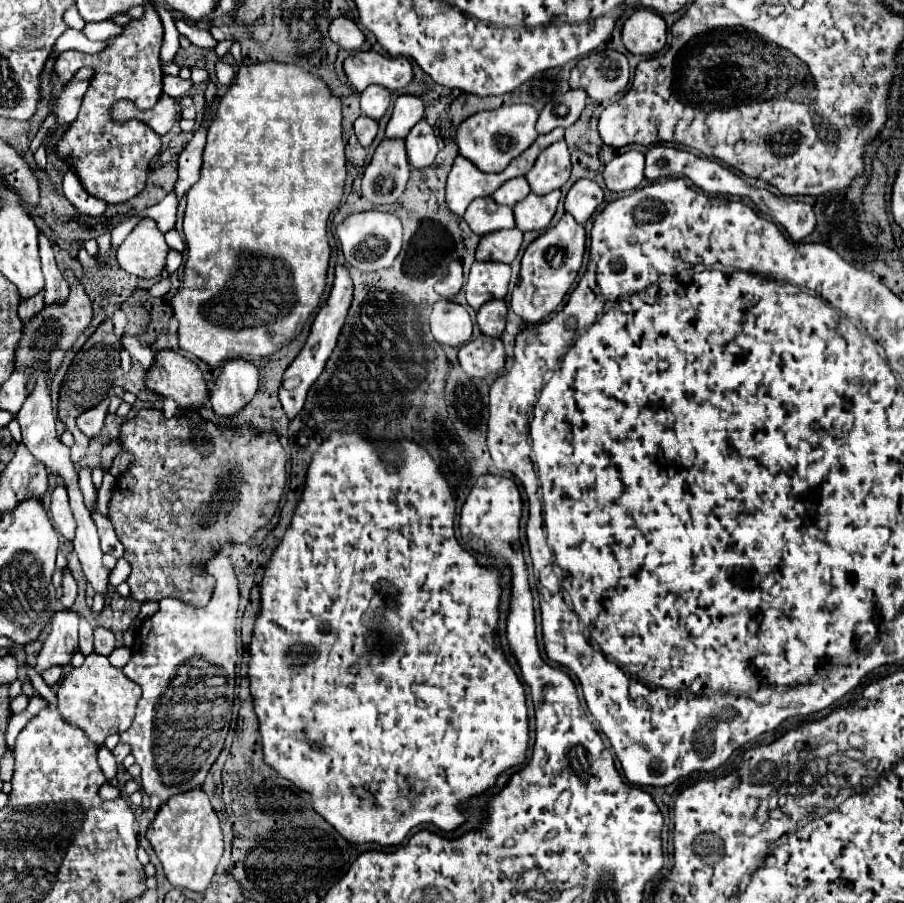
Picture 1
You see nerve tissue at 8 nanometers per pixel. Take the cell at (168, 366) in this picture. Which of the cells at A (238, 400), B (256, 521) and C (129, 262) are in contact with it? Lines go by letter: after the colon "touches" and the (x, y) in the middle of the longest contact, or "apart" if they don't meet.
A: touches (208, 393)
B: touches (190, 408)
C: apart

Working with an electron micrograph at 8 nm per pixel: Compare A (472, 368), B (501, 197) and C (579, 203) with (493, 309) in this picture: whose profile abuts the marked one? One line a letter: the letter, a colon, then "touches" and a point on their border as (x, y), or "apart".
A: touches (490, 335)
B: apart
C: apart

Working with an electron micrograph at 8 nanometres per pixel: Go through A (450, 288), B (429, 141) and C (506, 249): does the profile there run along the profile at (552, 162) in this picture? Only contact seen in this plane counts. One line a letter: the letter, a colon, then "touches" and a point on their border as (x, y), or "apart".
A: apart
B: apart
C: apart

